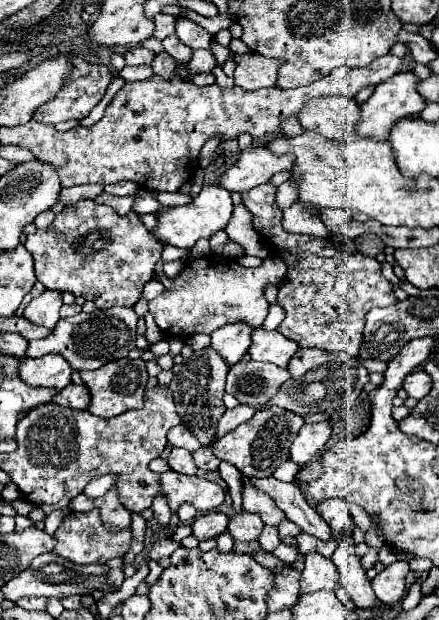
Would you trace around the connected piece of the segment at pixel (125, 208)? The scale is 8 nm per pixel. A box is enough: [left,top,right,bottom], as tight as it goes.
[95,193,131,213]

